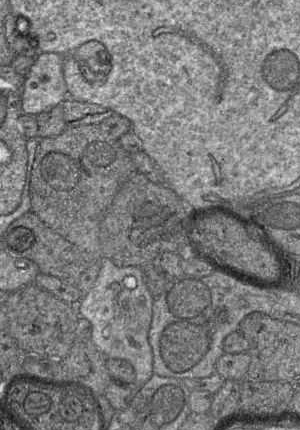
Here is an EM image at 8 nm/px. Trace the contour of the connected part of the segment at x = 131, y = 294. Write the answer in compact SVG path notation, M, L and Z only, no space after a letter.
M102 257L102 267L93 287L76 305L79 316L91 324L91 341L105 357L131 363L135 370L135 390L154 374L153 353L148 339L154 300L142 279L140 267L118 267Z

